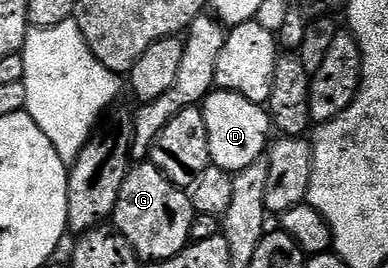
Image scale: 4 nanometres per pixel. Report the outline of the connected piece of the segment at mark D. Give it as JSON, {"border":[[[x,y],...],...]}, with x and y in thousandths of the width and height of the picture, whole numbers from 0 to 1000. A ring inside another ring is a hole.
{"border":[[[546,336],[523,369],[518,399],[539,515],[539,575],[552,623],[603,649],[631,634],[631,619],[670,593],[691,563],[704,474],[691,407],[680,392],[642,381],[642,366],[621,366],[621,351],[608,343]]]}

